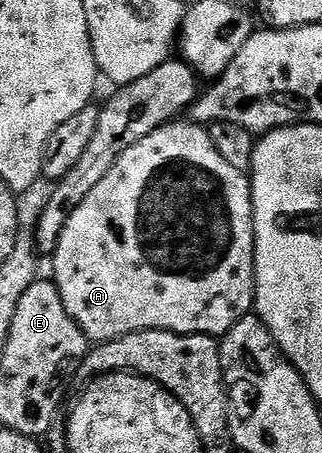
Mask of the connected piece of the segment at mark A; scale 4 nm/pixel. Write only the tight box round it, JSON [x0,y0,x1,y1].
[51,119,255,343]

